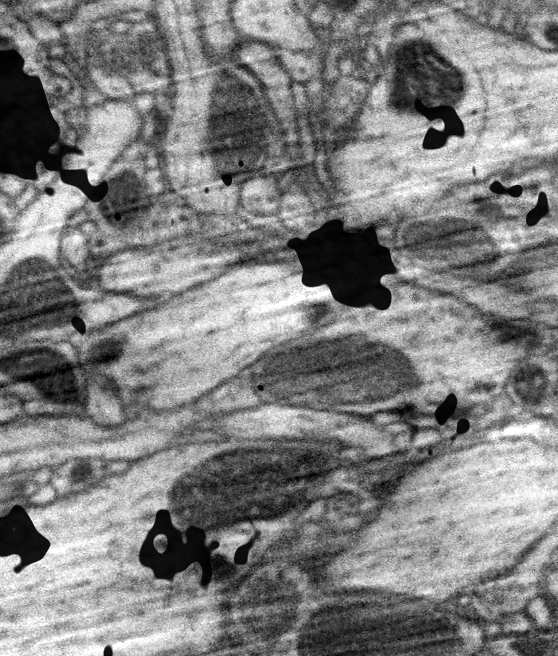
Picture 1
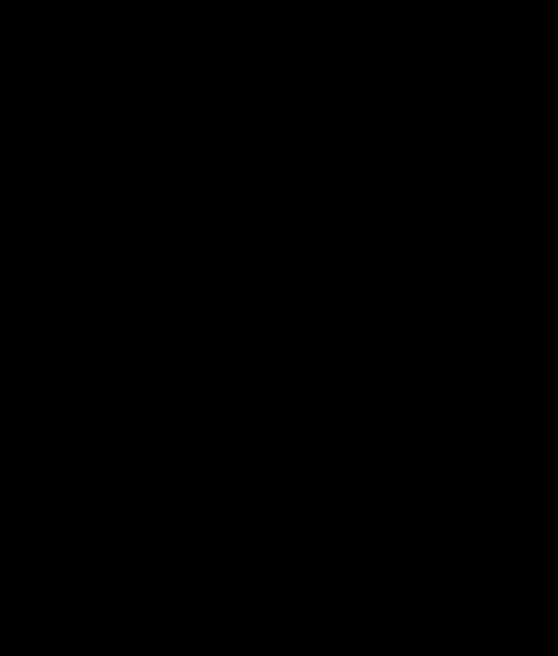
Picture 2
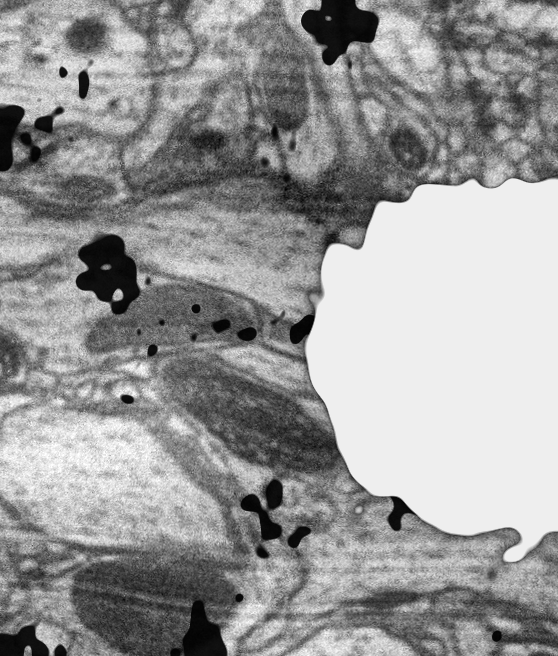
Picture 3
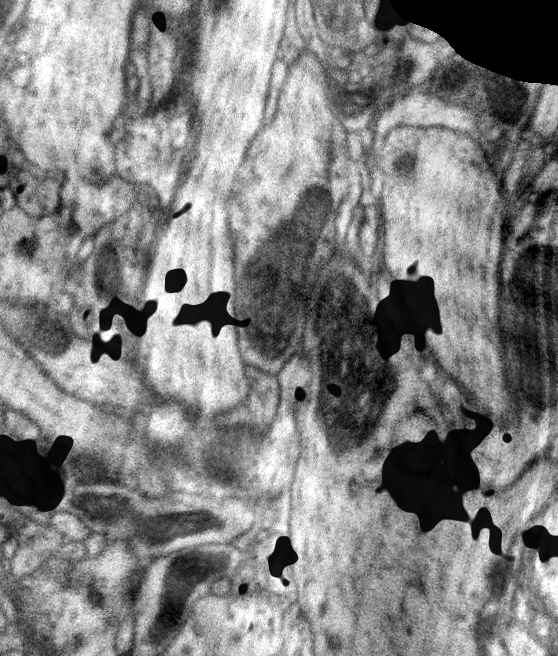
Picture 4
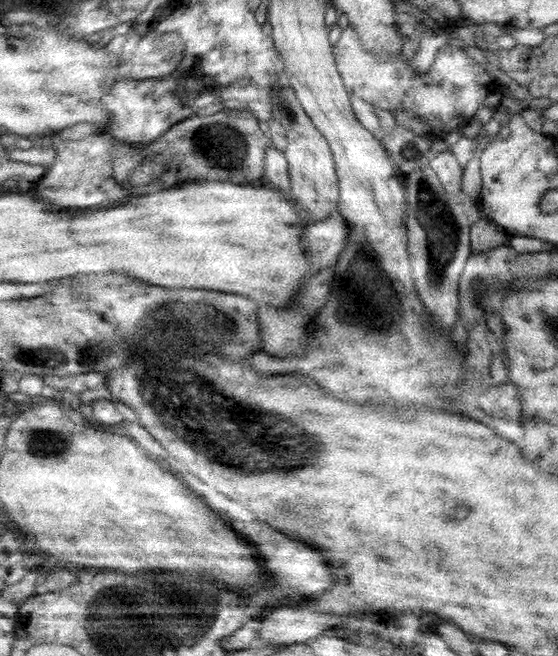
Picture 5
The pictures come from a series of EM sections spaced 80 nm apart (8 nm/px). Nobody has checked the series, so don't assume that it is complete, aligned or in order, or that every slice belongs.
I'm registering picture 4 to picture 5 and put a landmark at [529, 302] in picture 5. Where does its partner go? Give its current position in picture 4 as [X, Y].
[188, 619]

